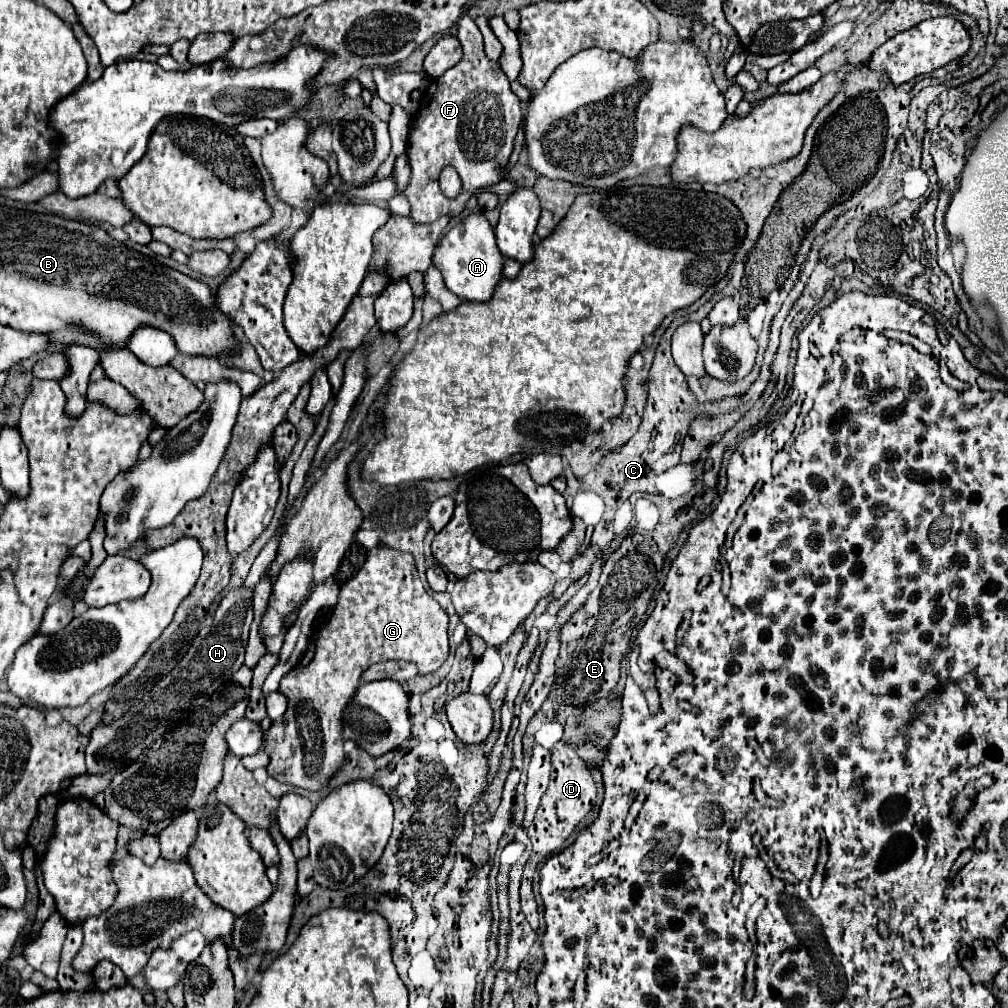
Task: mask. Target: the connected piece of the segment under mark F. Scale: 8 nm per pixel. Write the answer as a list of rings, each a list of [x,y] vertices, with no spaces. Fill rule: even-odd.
[[[466,14],[458,20],[458,40],[464,48],[464,58],[450,70],[444,72],[444,76],[432,80],[420,100],[420,106],[410,122],[408,128],[408,144],[406,144],[406,154],[408,154],[408,164],[410,164],[410,180],[404,190],[410,206],[412,206],[412,220],[418,224],[432,224],[438,220],[438,216],[458,216],[464,208],[466,202],[472,198],[474,192],[488,188],[492,184],[498,184],[502,180],[504,168],[508,164],[508,158],[514,148],[514,136],[518,132],[518,124],[522,122],[522,102],[518,100],[516,94],[510,90],[510,82],[506,80],[506,74],[502,72],[500,64],[494,60],[488,60],[482,48],[482,34],[474,20],[470,20]],[[452,166],[456,168],[460,180],[462,180],[462,192],[456,198],[446,198],[440,190],[438,178],[440,172]]]

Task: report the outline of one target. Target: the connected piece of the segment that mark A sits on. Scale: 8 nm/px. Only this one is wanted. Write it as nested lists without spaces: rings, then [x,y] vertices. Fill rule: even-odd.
[[[468,214],[468,218],[456,224],[434,250],[432,264],[442,272],[444,284],[450,292],[466,302],[484,302],[490,300],[496,284],[502,280],[504,256],[498,252],[494,230],[482,214]]]

